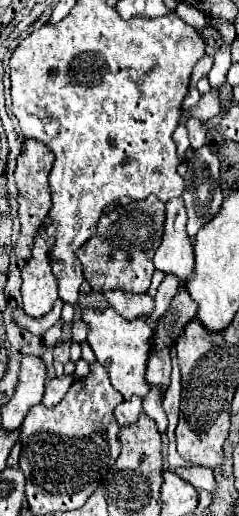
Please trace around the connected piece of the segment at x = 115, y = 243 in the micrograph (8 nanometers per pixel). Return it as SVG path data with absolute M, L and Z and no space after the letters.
M148 196L140 202L130 202L128 206L116 206L98 220L96 234L76 250L76 258L84 266L84 280L94 292L124 290L132 294L144 294L150 286L154 274L152 254L160 246L162 226L164 226L164 202L156 196Z

